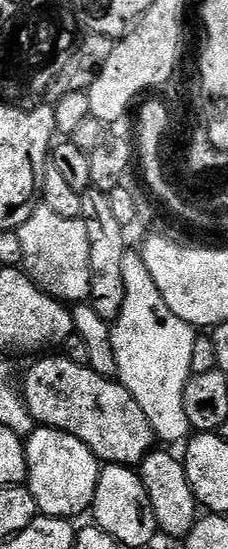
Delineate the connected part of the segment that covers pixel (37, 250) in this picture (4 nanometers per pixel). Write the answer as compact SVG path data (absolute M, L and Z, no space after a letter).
M42 204L18 228L24 260L22 269L51 298L57 298L64 304L83 304L91 297L91 265L89 264L89 232L82 218L60 216L53 208Z

